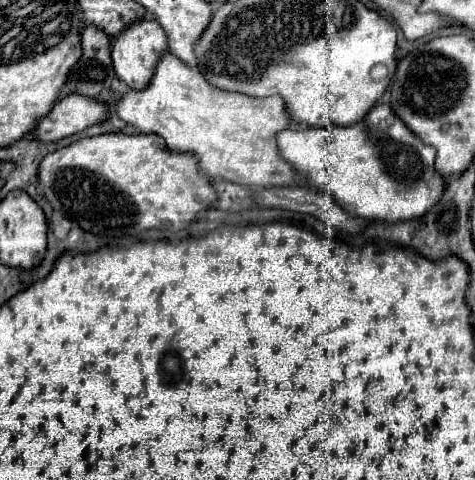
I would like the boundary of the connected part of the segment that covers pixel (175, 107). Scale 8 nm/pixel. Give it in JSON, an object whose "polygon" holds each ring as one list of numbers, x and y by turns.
{"polygon":[[163,53,155,65,153,77,143,91,129,89,117,99,117,115,135,127,137,133,161,135,169,149,195,153,201,173,213,179,225,179,243,187,277,187,297,185,293,169,277,157,273,133,285,129,291,121,279,97,249,97,241,93,219,91,205,77,177,61,171,53]]}

